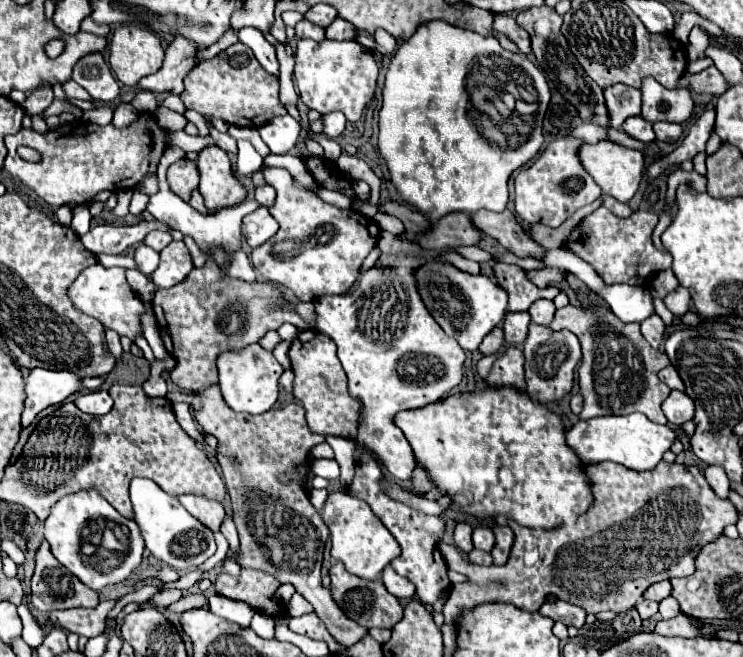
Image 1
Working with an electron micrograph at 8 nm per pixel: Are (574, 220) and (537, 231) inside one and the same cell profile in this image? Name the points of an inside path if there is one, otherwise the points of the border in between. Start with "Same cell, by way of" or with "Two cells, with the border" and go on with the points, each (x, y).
Same cell, by way of (545, 238)

